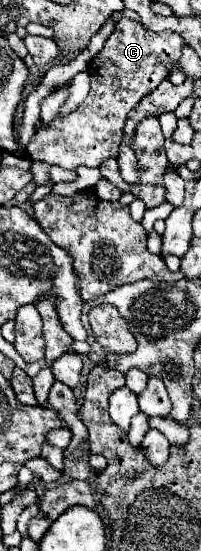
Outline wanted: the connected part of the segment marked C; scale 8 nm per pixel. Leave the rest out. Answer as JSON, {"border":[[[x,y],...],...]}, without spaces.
{"border":[[[121,18],[103,50],[89,62],[91,90],[85,102],[81,102],[73,112],[59,112],[49,124],[41,124],[27,144],[27,156],[67,170],[77,170],[79,166],[99,168],[105,160],[117,158],[127,114],[143,100],[143,96],[155,90],[157,84],[169,76],[167,64],[179,60],[183,44],[183,38],[175,32],[155,34],[143,28],[141,22]]]}

